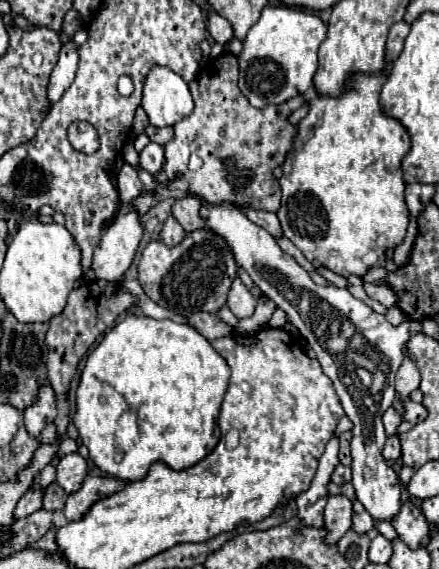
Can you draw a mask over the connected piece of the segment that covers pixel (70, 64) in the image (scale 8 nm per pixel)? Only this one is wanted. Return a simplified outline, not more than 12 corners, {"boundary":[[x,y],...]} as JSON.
{"boundary":[[69,40],[51,72],[47,100],[53,104],[71,86],[77,50]]}

